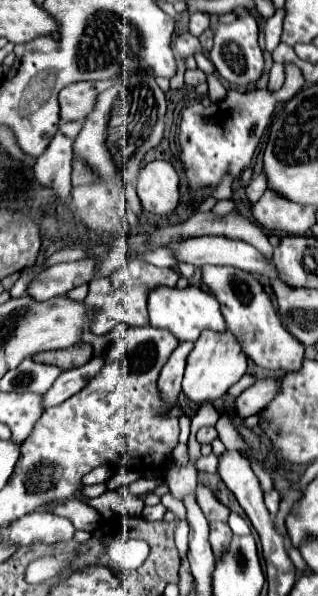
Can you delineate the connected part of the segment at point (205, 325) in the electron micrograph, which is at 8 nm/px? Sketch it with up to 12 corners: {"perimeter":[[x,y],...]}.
{"perimeter":[[154,287],[150,325],[178,341],[224,331],[218,301],[200,287]]}

